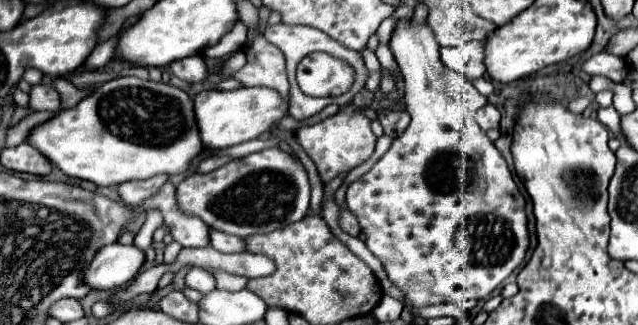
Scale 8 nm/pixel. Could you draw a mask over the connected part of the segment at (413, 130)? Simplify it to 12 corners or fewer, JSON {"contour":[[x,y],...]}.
{"contour":[[429,23],[389,43],[411,123],[347,189],[411,307],[495,291],[525,199],[445,93]]}

